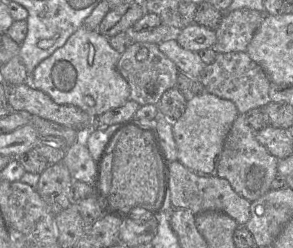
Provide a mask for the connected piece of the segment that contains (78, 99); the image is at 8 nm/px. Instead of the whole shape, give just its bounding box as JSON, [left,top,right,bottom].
[29,25,130,116]

